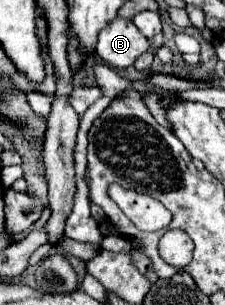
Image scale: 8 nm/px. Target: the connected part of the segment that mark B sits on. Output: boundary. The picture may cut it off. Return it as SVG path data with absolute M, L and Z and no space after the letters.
M115 18L101 34L97 42L97 54L111 68L129 68L135 60L151 48L149 40L133 26L131 20Z

